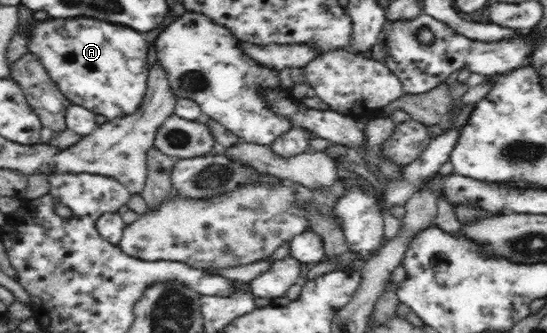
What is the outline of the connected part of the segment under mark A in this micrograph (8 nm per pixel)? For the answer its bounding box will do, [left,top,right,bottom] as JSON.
[28,17,149,120]

